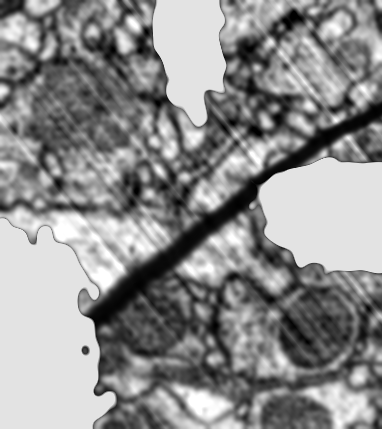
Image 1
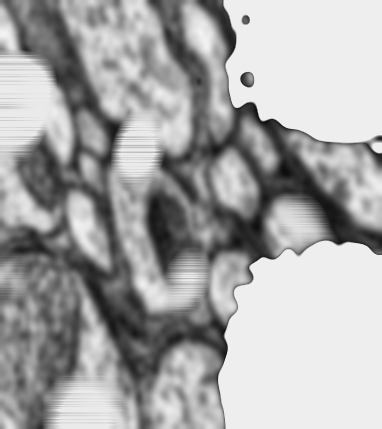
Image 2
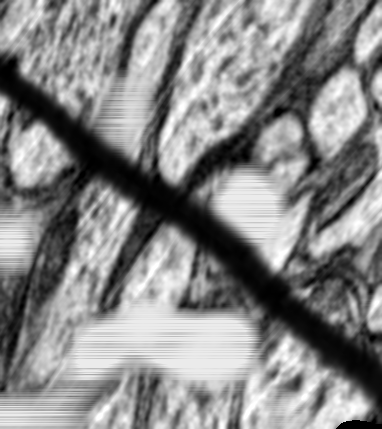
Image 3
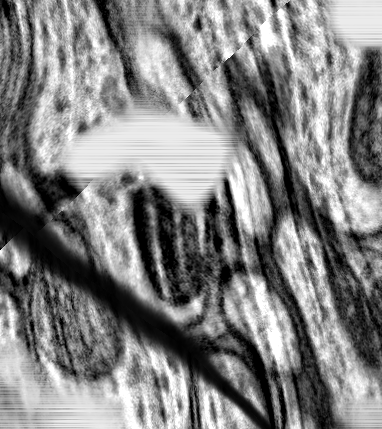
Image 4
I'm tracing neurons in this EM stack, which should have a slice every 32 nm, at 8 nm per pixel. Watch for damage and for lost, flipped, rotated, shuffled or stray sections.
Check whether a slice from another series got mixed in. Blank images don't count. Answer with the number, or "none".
1

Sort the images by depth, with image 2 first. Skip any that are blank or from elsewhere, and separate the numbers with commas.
2, 4, 3

